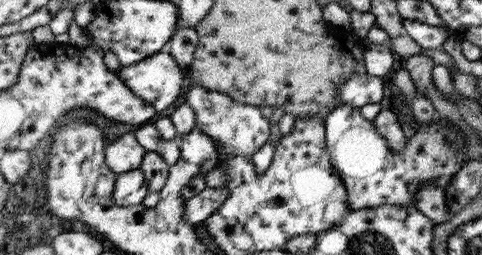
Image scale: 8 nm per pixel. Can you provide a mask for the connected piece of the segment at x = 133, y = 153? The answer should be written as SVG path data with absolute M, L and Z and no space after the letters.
M125 133L105 146L105 163L115 173L130 172L141 167L147 151L134 133Z

